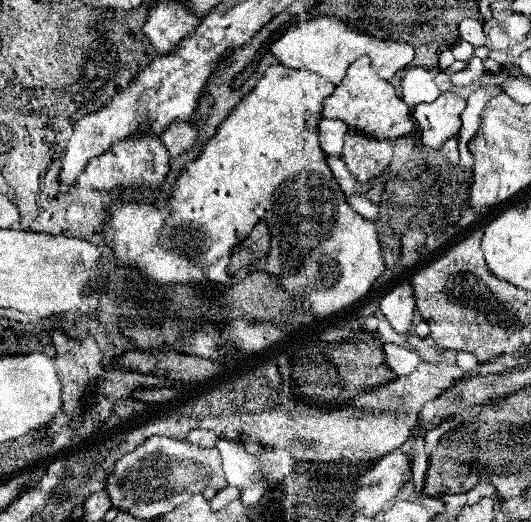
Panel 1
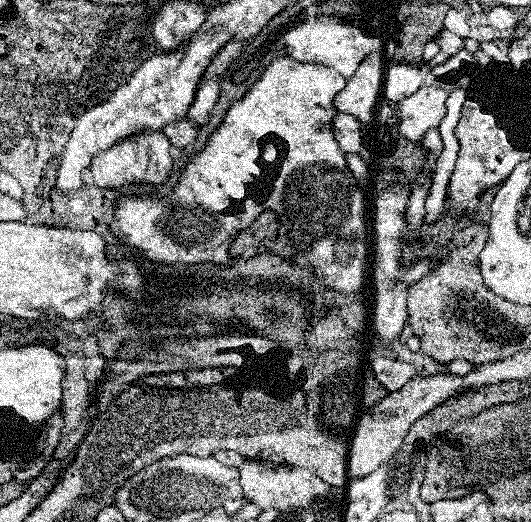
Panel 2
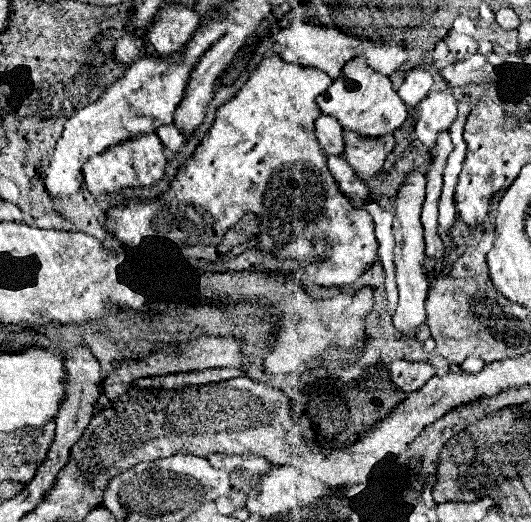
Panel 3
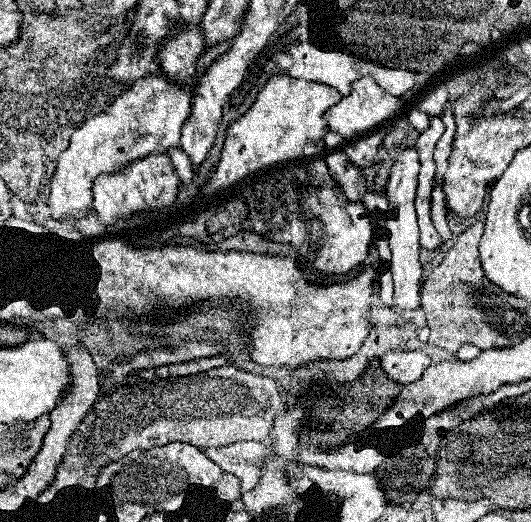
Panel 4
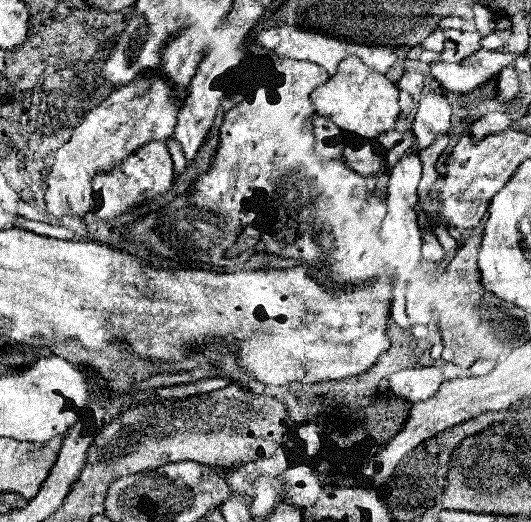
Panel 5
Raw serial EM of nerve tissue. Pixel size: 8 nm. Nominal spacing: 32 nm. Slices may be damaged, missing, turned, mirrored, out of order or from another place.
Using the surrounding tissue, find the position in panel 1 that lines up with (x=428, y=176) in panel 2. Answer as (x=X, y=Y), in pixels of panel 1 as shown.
(x=448, y=191)

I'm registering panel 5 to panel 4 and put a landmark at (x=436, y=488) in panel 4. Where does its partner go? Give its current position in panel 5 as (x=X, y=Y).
(x=445, y=499)

